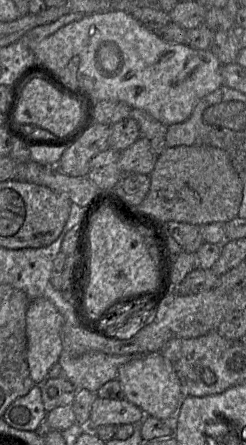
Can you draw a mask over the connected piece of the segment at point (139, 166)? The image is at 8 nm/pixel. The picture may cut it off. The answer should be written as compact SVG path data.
M140 137L133 145L120 153L119 167L122 172L149 175L154 169L157 155L153 152L150 140Z

